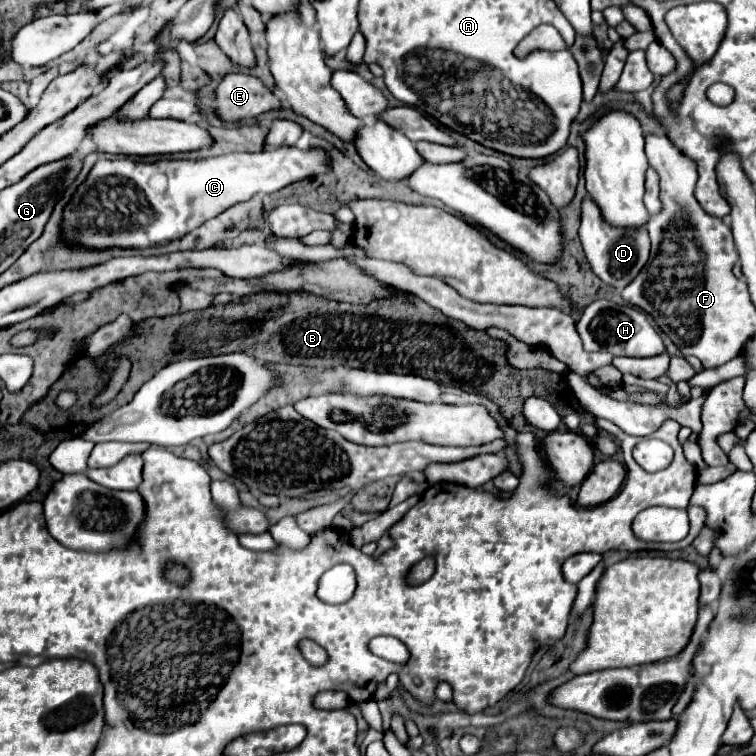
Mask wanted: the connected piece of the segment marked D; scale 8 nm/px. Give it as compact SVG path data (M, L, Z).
M587 196L583 200L583 214L581 214L581 228L579 228L579 236L581 236L581 244L585 248L587 260L593 268L593 272L597 272L597 276L617 288L623 290L629 282L633 282L633 278L641 272L641 268L645 266L647 258L649 258L649 236L647 230L621 230L621 228L613 228L609 226L603 218L599 208L595 206L595 202Z

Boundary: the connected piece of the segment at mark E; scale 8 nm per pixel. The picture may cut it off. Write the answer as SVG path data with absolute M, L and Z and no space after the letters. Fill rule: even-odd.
M229 74L219 84L213 106L223 120L237 122L277 110L283 104L261 80L247 74Z

